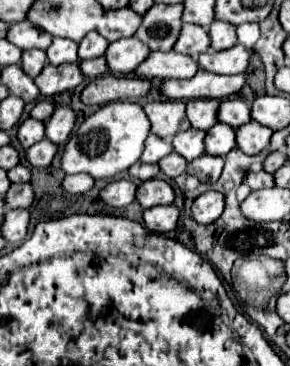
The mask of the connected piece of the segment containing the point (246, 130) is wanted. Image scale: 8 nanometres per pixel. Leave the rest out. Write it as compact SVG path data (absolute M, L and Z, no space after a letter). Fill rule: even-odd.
M254 120L240 126L240 128L236 128L234 132L236 132L238 148L248 156L258 154L264 148L268 148L268 142L270 142L270 136L272 136L272 130L268 130L266 126L260 126Z

